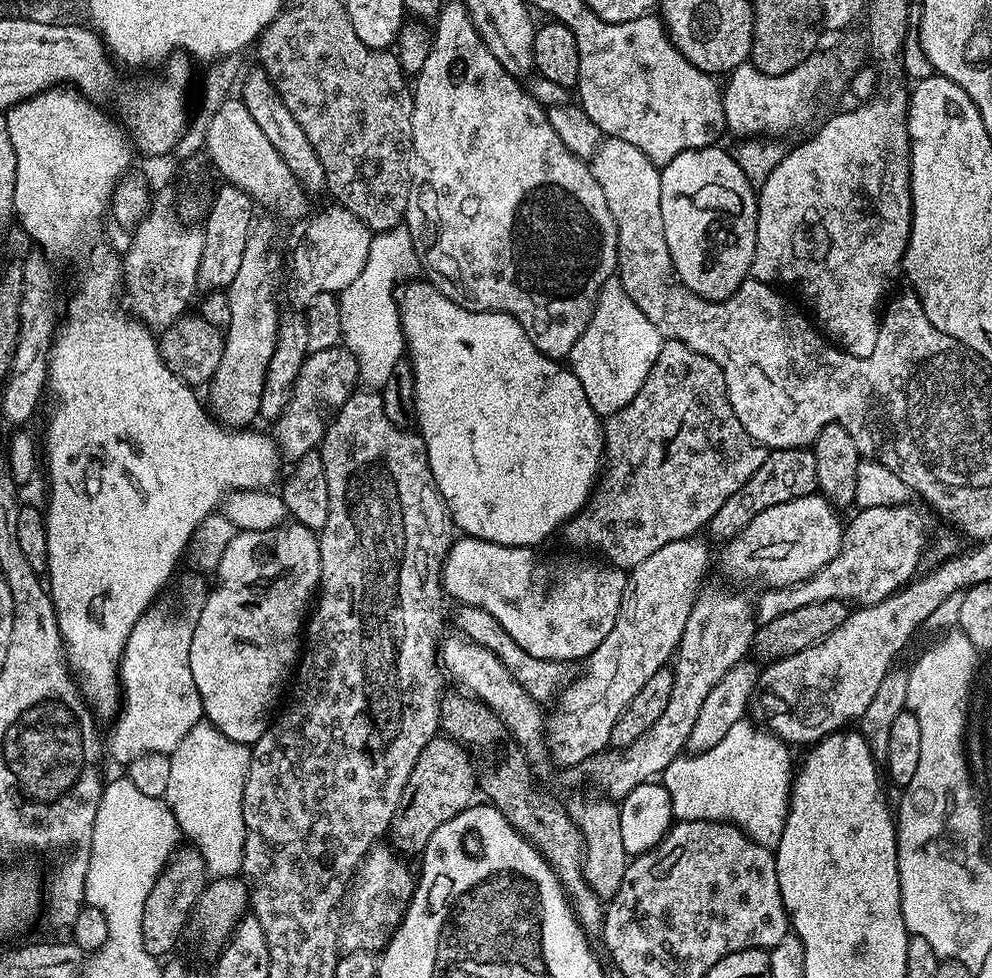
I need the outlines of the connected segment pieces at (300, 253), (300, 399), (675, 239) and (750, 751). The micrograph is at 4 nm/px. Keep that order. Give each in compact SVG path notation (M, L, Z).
M331 206L325 212L307 221L304 237L292 256L292 272L296 275L296 288L305 298L323 291L342 293L366 266L366 254L370 254L370 242L374 233L362 221L342 206Z
M343 346L309 352L292 387L292 397L274 422L277 448L289 461L295 462L307 452L317 451L324 438L326 422L347 402L360 380L360 367L354 354Z
M720 146L695 148L678 154L678 158L674 158L669 164L660 168L660 181L662 182L662 230L666 230L666 246L670 246L670 258L674 262L676 276L691 292L702 298L714 301L730 298L730 294L734 294L734 290L738 290L738 286L742 286L742 282L749 279L752 271L752 259L756 249L757 189L746 178L746 174L742 174L735 155L731 151L723 152Z
M739 720L730 728L721 742L703 752L684 754L676 758L662 773L660 782L669 794L673 817L677 821L718 821L733 823L743 829L751 840L764 848L775 849L785 829L794 762L790 760L791 749L779 737L765 729L752 726L748 720Z

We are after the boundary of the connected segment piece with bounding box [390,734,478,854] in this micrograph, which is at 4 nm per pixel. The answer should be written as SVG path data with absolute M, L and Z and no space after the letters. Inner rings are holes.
M436 735L418 756L408 785L404 787L396 816L392 819L390 838L392 836L396 842L395 851L400 854L423 853L430 842L430 834L434 834L442 822L450 822L450 818L471 808L477 796L476 765L468 749L447 735Z

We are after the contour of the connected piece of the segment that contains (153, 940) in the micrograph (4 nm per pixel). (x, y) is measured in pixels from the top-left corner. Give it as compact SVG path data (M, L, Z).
M181 847L172 857L168 867L154 882L154 890L150 890L150 898L146 898L146 910L142 914L144 949L151 956L167 957L169 955L167 952L179 942L184 927L187 924L189 927L190 917L193 915L196 903L200 900L200 895L204 893L209 880L204 858L195 847Z

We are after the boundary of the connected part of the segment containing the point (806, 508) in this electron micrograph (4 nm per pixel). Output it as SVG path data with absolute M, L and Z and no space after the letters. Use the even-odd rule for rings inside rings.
M813 494L770 506L723 545L720 568L732 580L761 580L768 588L785 588L810 578L840 553L845 521L824 496Z

